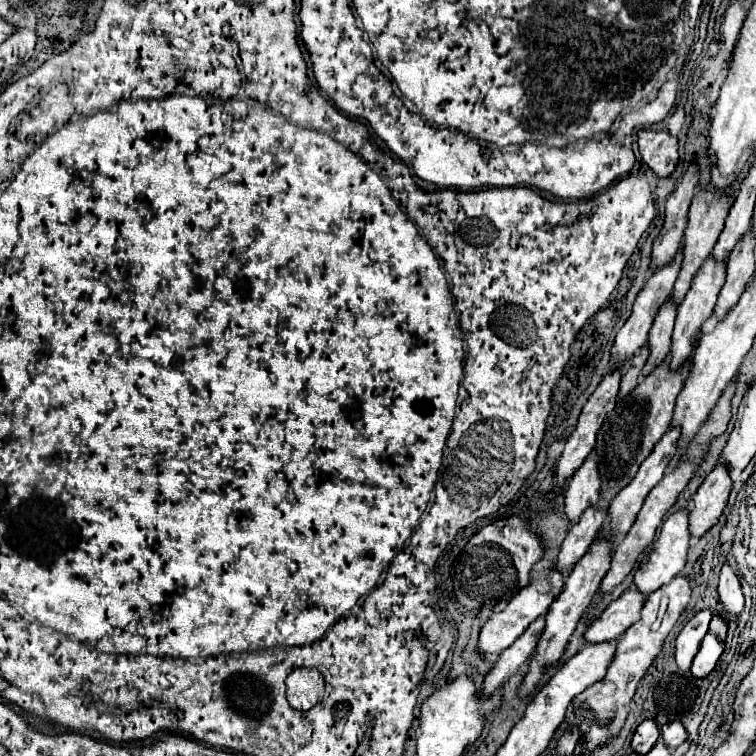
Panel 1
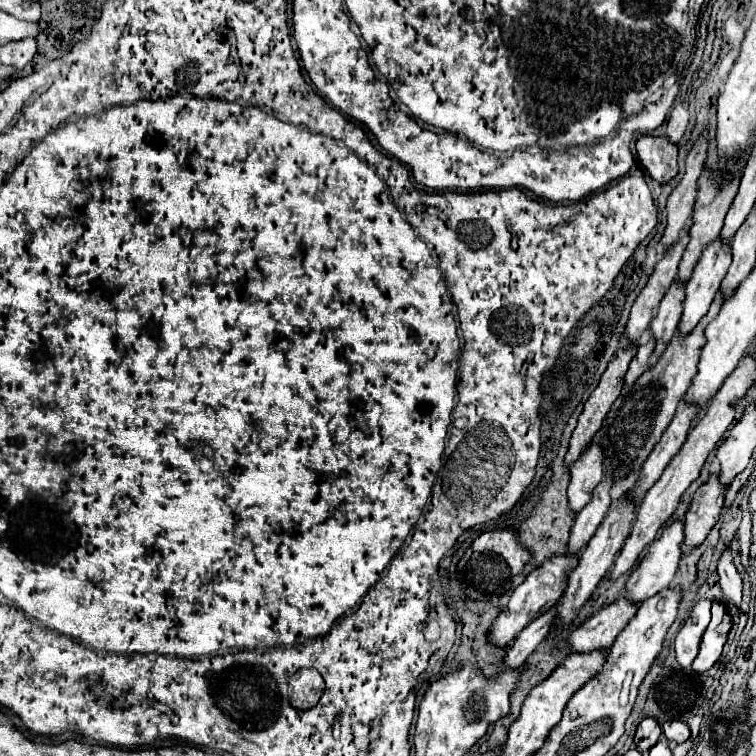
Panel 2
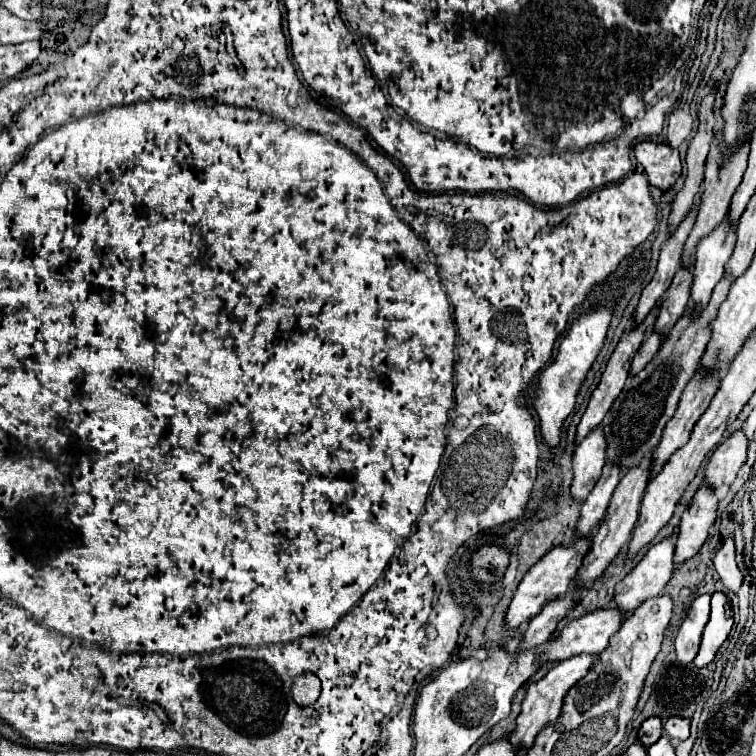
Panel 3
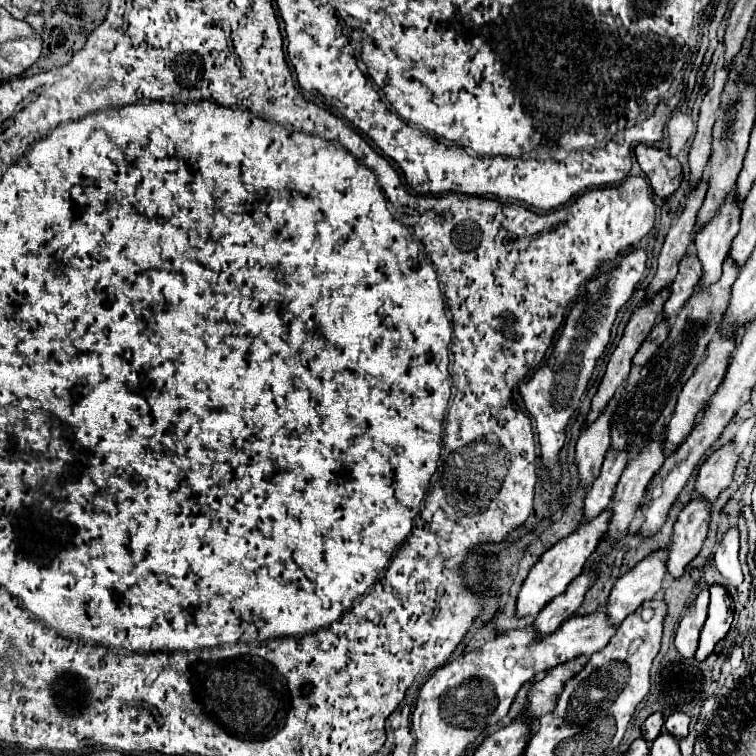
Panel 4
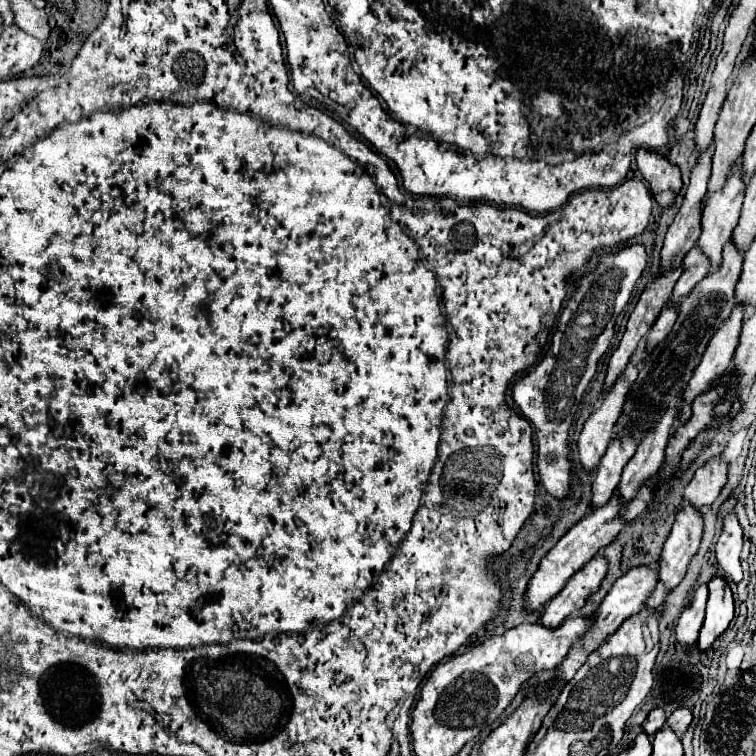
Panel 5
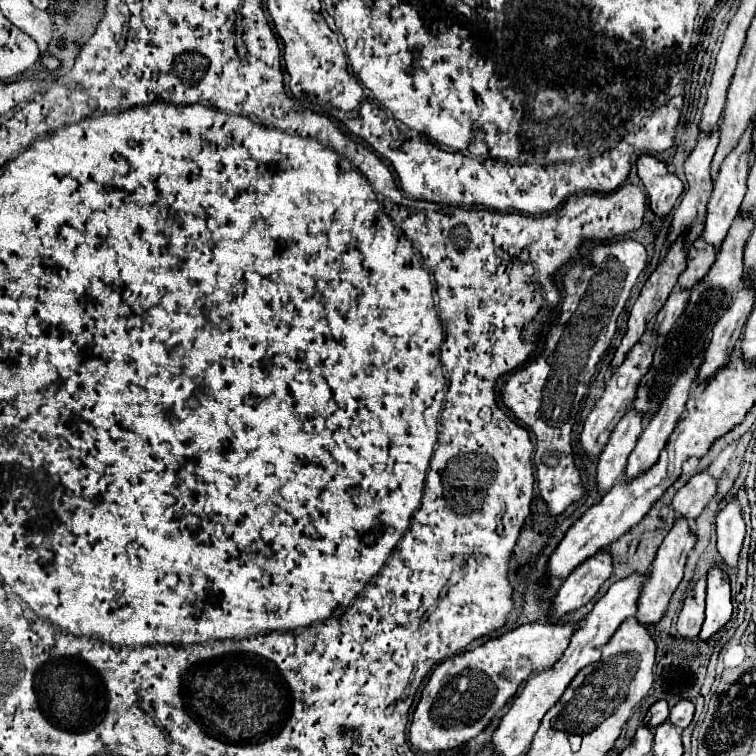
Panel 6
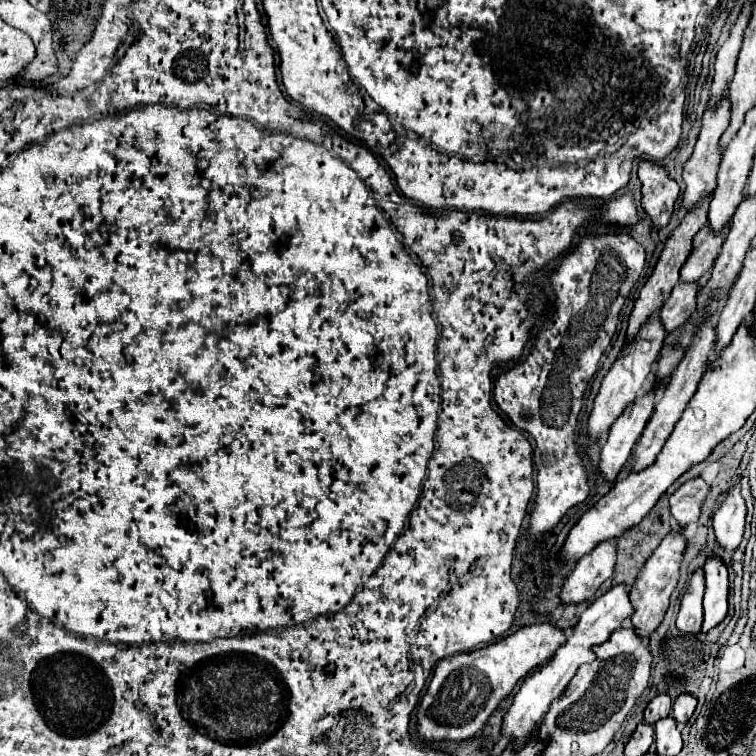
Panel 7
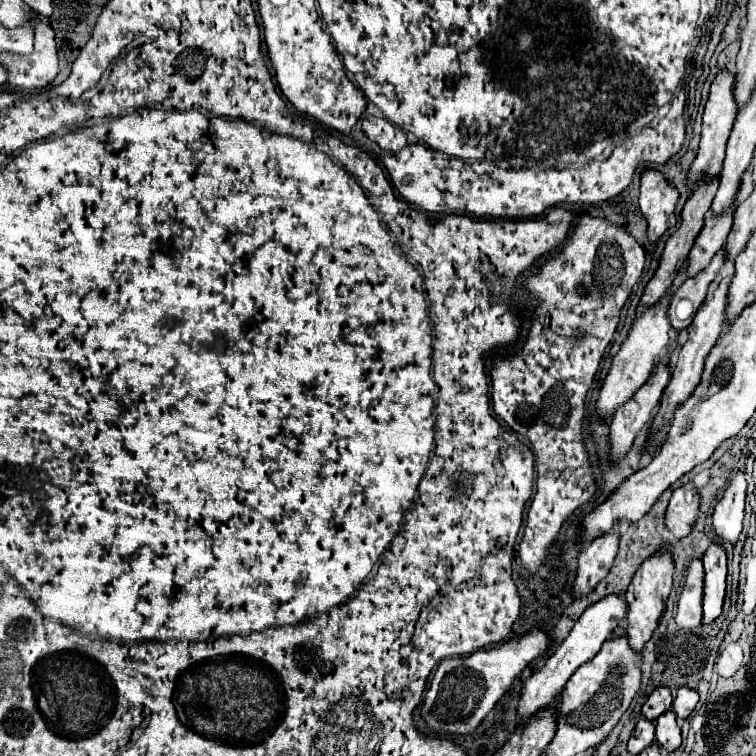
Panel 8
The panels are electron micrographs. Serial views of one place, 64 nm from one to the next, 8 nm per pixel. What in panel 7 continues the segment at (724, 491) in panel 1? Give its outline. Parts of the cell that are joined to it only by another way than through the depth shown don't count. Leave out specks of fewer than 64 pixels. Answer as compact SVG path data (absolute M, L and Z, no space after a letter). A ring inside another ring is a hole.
M672 530L660 542L660 546L654 550L654 554L648 558L648 562L640 570L636 582L634 582L632 590L630 590L630 600L632 600L632 606L634 606L632 624L634 624L636 632L640 636L644 636L644 638L648 638L658 628L658 624L662 622L662 618L664 618L664 614L668 610L670 594L674 592L674 588L678 584L678 578L680 578L680 564L682 564L686 546L688 546L688 542L682 536L682 530Z

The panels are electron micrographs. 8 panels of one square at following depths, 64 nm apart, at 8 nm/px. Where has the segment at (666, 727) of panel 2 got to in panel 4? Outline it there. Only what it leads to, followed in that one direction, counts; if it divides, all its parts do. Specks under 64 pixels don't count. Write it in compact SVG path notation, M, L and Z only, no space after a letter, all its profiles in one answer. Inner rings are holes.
M676 712L666 720L664 726L674 738L686 738L688 736L688 724L690 724L690 718L682 712Z

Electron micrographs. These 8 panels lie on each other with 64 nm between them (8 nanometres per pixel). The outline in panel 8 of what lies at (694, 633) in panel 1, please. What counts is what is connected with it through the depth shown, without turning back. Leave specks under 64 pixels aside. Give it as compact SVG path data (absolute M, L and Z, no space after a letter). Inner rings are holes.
M692 560L688 566L686 584L678 600L676 624L680 628L692 630L702 624L702 586L704 586L702 560Z

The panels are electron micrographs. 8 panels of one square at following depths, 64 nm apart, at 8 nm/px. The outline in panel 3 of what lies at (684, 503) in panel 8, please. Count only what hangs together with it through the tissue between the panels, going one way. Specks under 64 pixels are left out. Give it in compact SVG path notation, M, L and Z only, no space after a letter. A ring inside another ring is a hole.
M738 428L736 432L732 432L732 436L722 442L708 466L706 466L706 482L708 486L712 488L718 488L718 486L730 486L738 474L738 470L746 464L746 458L748 458L748 444L750 444L750 438L744 434L744 428Z

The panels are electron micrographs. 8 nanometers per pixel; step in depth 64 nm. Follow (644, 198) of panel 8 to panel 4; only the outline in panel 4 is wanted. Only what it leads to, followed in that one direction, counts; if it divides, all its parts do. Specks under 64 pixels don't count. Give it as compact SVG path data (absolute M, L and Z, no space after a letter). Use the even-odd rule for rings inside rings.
M638 144L634 152L640 168L650 180L652 190L662 198L668 198L682 182L682 168L678 158L670 156L662 148L646 144Z

